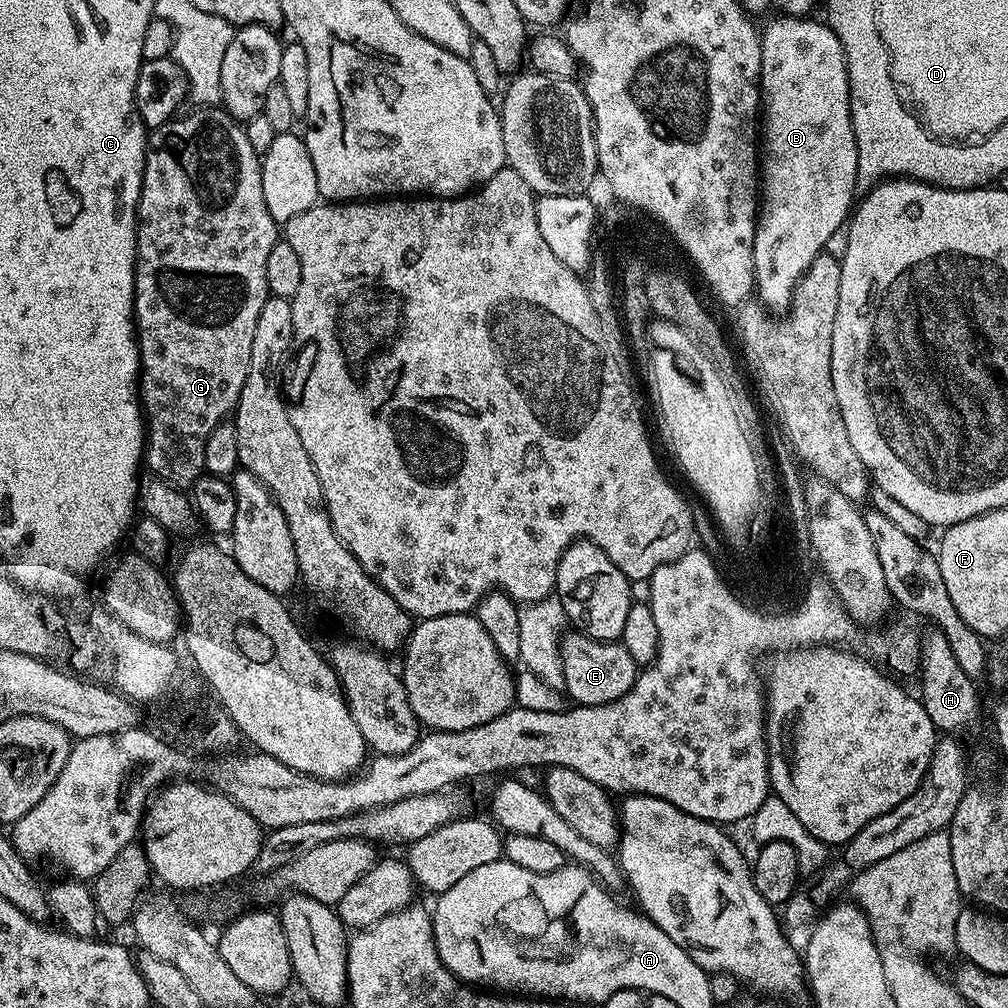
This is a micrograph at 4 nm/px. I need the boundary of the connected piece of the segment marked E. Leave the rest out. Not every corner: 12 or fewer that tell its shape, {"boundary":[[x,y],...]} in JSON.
{"boundary":[[569,631],[561,639],[565,693],[609,704],[633,686],[623,644]]}

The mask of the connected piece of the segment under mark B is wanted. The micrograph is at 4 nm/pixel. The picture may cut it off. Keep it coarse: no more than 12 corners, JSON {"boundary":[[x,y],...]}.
{"boundary":[[760,37],[755,295],[792,293],[857,199],[842,44]]}

